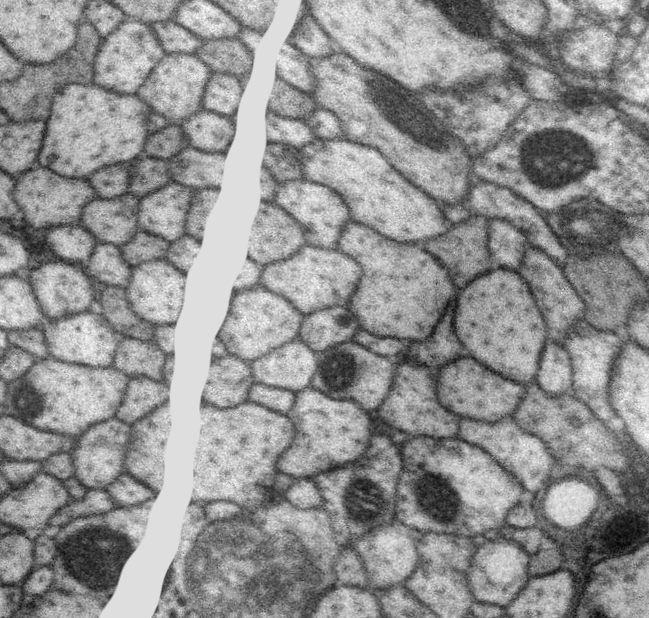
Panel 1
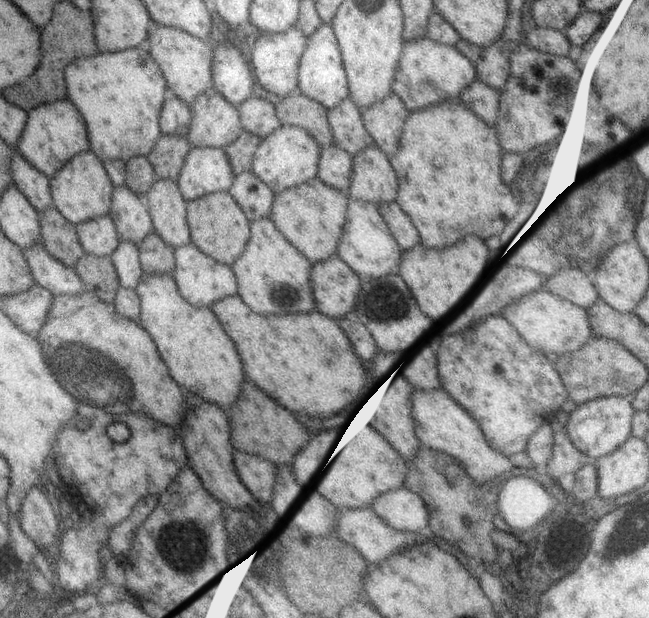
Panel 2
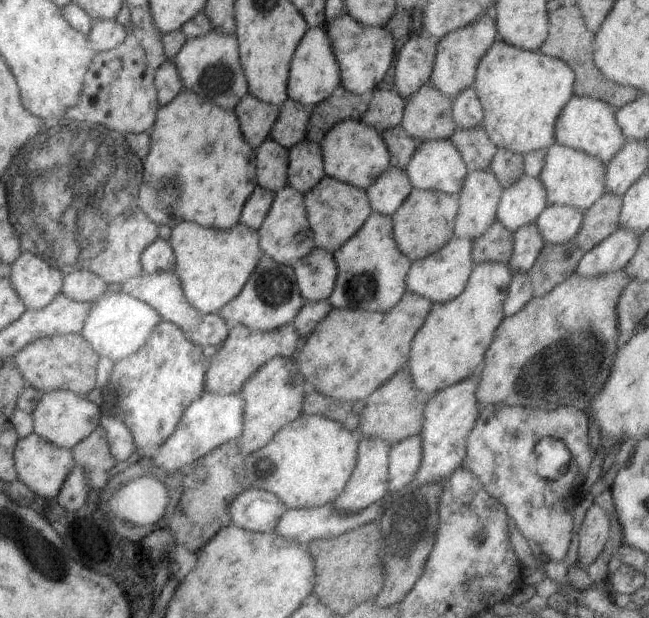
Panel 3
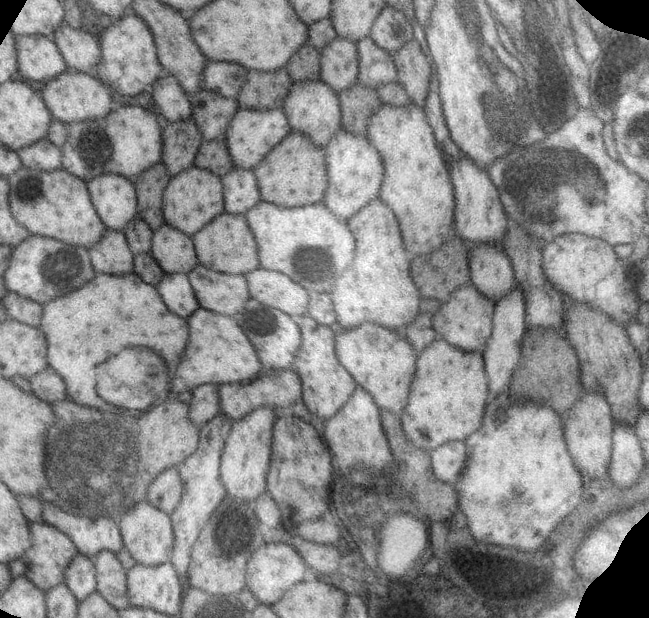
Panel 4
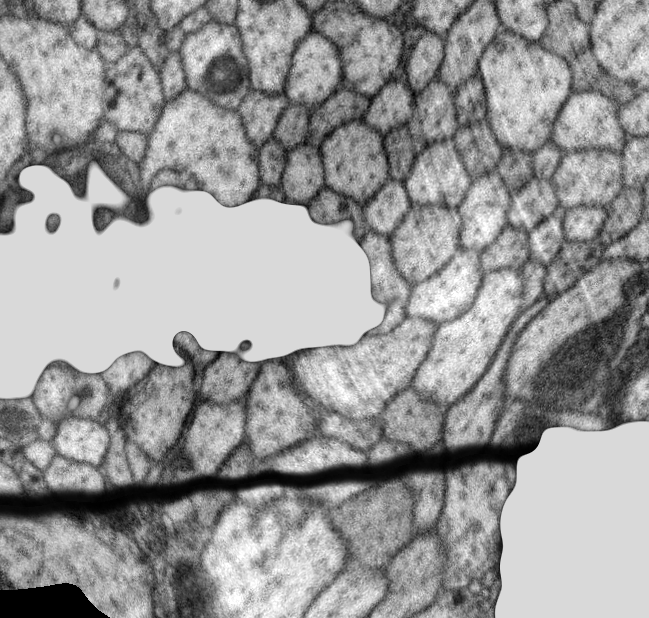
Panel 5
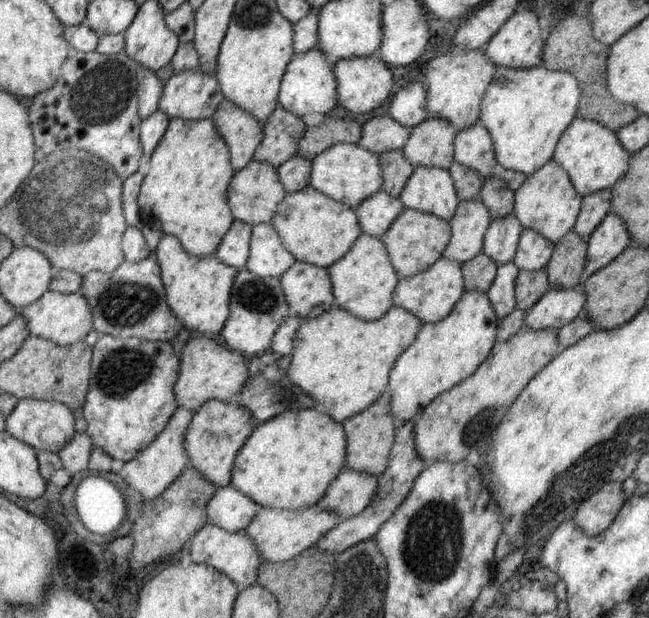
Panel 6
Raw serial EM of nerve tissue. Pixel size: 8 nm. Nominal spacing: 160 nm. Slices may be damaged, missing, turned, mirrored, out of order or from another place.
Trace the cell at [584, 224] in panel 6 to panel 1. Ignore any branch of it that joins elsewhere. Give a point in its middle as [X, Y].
[173, 39]

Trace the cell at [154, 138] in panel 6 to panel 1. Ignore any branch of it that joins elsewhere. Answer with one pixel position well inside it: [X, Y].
[125, 491]

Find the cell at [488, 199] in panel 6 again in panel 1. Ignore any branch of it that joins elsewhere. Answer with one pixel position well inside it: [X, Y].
[166, 143]

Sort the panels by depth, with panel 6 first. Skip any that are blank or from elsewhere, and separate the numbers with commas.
6, 1, 2, 3, 5, 4

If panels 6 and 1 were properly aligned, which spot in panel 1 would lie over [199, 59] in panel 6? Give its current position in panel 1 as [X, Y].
[74, 451]

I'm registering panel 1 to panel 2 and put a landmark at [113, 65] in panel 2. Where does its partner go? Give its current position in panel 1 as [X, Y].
[51, 133]

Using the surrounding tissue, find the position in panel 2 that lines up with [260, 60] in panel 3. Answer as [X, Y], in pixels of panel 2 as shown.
[373, 54]

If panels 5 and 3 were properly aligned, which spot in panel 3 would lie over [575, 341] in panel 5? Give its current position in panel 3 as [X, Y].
[568, 339]

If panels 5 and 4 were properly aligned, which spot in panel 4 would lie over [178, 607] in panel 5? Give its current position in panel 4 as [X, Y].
[511, 597]

